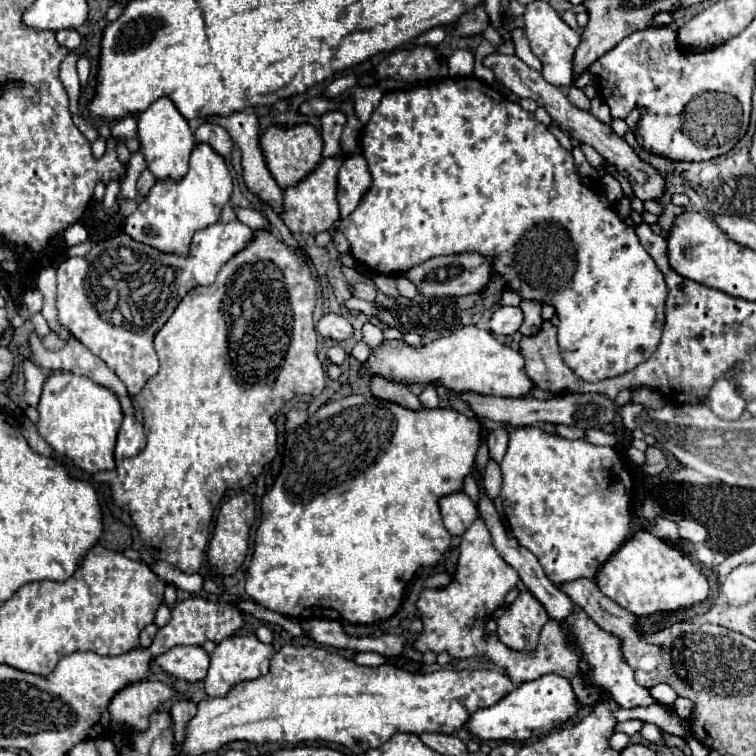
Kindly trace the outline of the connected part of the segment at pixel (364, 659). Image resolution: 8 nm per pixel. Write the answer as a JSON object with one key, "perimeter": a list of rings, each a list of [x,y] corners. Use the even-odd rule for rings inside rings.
{"perimeter":[[[356,653],[354,655],[354,663],[358,663],[358,665],[368,665],[368,667],[378,667],[378,665],[382,665],[386,659],[382,657],[382,655],[378,655],[378,653]]]}

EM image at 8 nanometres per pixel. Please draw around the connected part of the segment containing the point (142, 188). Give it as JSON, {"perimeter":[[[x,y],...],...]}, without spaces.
{"perimeter":[[[144,169],[144,171],[140,173],[140,177],[138,177],[138,195],[140,195],[140,197],[146,197],[146,193],[152,189],[154,183],[156,183],[154,175],[152,175],[148,169]]]}

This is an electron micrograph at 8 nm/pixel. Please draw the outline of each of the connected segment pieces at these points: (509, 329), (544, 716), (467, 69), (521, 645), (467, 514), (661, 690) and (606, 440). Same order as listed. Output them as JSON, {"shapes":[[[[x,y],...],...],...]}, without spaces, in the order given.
{"shapes":[[[[498,307],[496,313],[492,315],[492,333],[498,335],[510,335],[518,331],[522,325],[522,309],[520,307]]],[[[542,675],[540,679],[534,679],[534,681],[528,681],[528,683],[522,683],[518,685],[514,691],[510,691],[504,699],[500,699],[496,705],[488,707],[488,709],[480,709],[476,711],[470,721],[466,723],[468,731],[474,733],[476,737],[480,739],[504,739],[504,741],[526,741],[526,739],[532,739],[532,737],[540,737],[540,735],[546,735],[548,731],[552,731],[554,727],[570,721],[572,717],[576,717],[580,711],[580,705],[578,705],[578,697],[574,697],[574,689],[570,685],[568,679],[560,677],[560,675]]],[[[456,51],[450,59],[448,59],[448,69],[450,69],[450,75],[452,77],[458,77],[458,75],[472,75],[472,69],[474,69],[474,55],[470,51]]],[[[522,591],[510,607],[496,611],[496,619],[502,643],[516,651],[532,651],[536,649],[538,635],[550,617],[530,591]]],[[[464,491],[440,497],[438,505],[444,519],[444,527],[450,535],[462,535],[478,519],[476,503]]],[[[668,685],[668,687],[658,687],[658,701],[660,703],[664,703],[664,705],[668,705],[668,707],[674,707],[674,701],[676,701],[676,693],[674,693],[674,689]]],[[[586,429],[584,433],[586,433],[584,439],[588,443],[592,443],[592,445],[608,445],[608,447],[616,445],[616,437],[614,435],[608,435],[608,433],[600,431],[600,429]]]]}

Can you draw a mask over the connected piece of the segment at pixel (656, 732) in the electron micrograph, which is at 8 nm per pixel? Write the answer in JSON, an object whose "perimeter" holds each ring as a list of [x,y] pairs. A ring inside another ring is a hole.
{"perimeter":[[[644,723],[642,729],[640,729],[640,735],[642,735],[644,739],[648,739],[650,743],[664,743],[662,733],[660,733],[660,727],[656,727],[656,725],[652,725],[652,723]]]}

